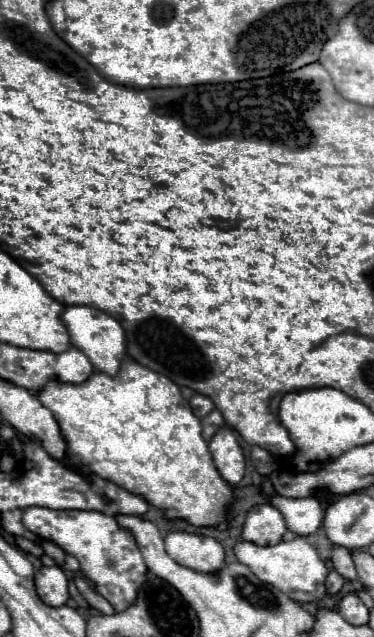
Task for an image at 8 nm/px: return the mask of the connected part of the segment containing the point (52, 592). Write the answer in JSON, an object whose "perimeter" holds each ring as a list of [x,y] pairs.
{"perimeter":[[[56,565],[42,567],[34,575],[34,581],[36,581],[38,595],[46,605],[60,607],[68,601],[68,597],[70,597],[68,595],[68,579],[60,567],[56,567]]]}

